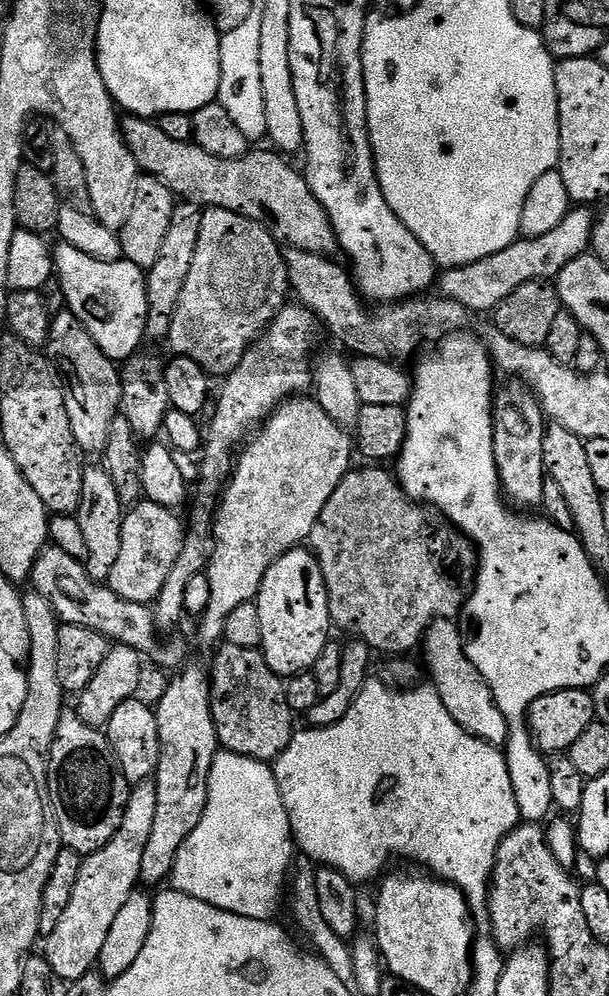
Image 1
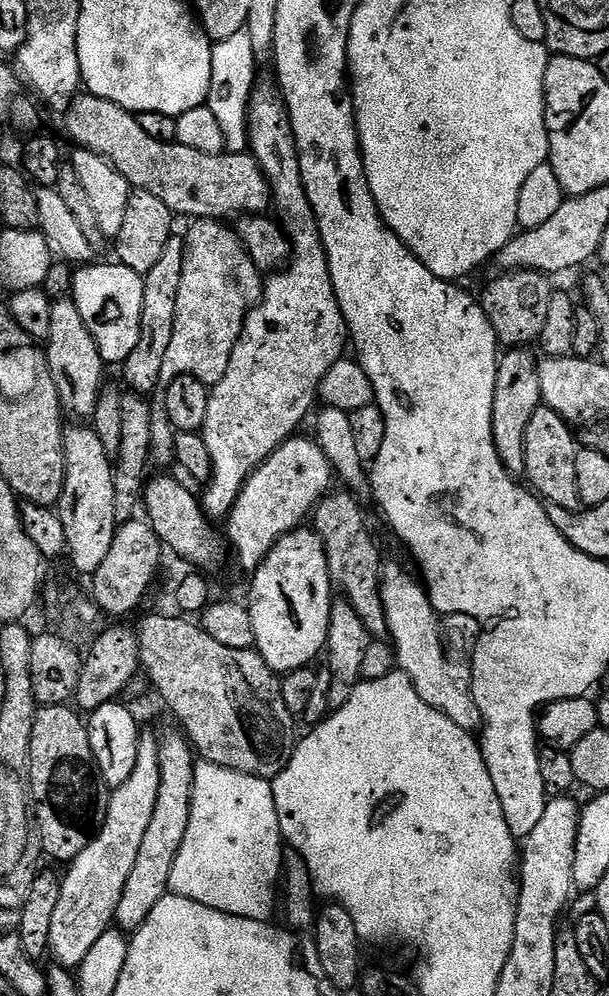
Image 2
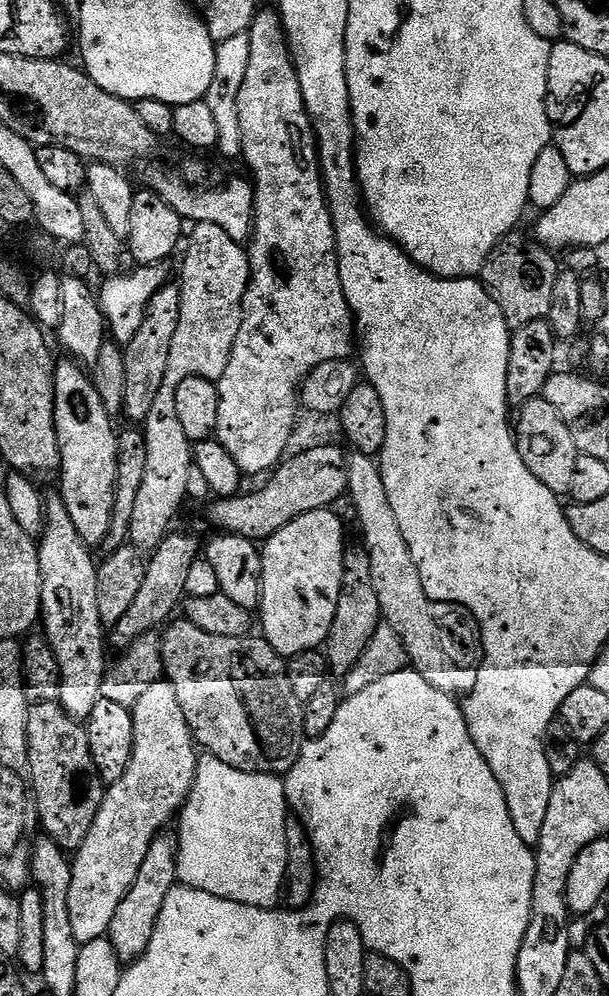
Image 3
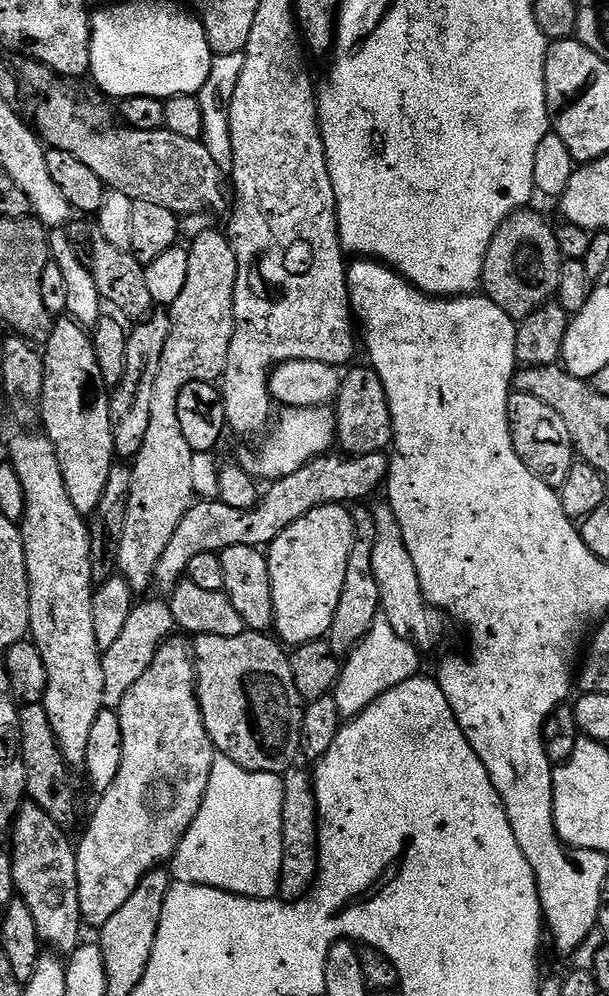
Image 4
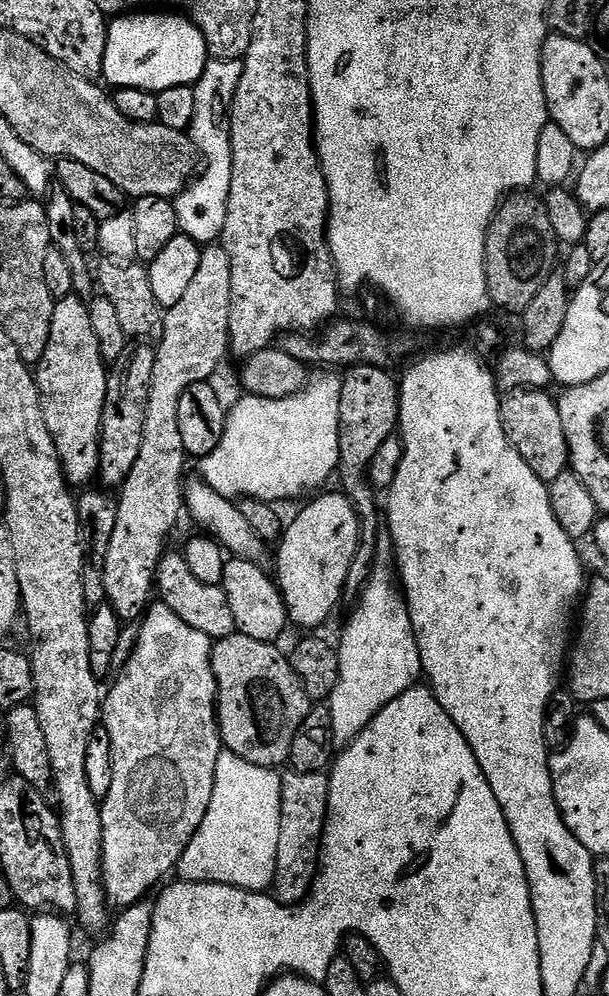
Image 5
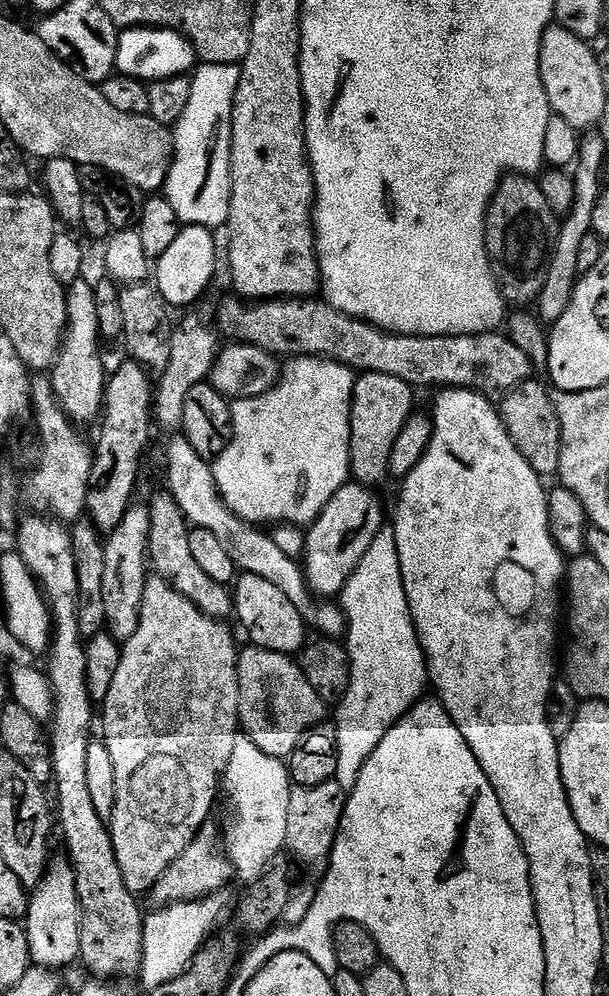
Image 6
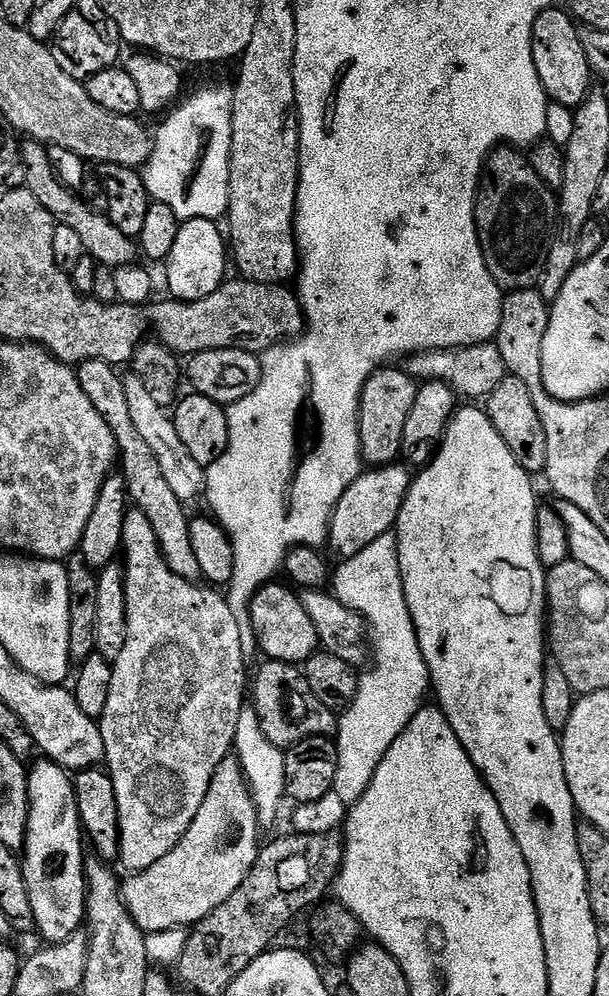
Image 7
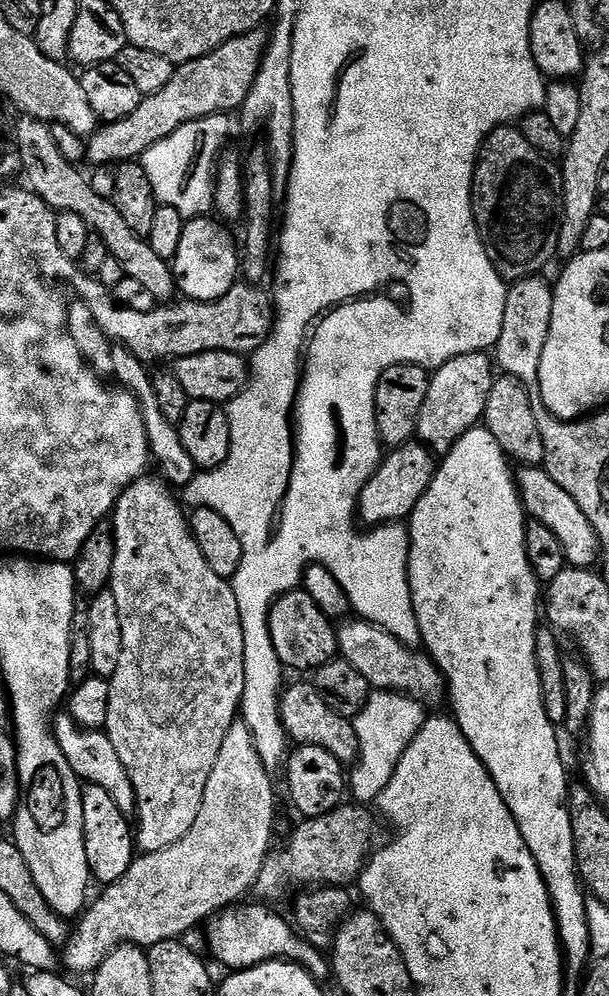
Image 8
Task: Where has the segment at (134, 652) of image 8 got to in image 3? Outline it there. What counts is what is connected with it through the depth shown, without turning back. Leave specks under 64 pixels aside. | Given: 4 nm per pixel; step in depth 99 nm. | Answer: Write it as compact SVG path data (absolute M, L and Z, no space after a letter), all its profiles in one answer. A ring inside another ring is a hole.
M164 678L157 681L131 710L134 754L130 758L130 766L126 766L126 774L122 774L122 778L118 778L118 782L111 784L105 791L104 801L94 818L92 828L84 837L83 844L75 849L72 860L70 922L74 925L74 938L82 946L107 937L110 922L113 921L122 898L126 898L130 886L134 886L134 878L138 878L138 870L150 846L167 829L164 827L171 820L173 823L177 819L196 781L198 745L192 739L192 731L186 722L186 714L182 714L182 702L178 702L174 686Z

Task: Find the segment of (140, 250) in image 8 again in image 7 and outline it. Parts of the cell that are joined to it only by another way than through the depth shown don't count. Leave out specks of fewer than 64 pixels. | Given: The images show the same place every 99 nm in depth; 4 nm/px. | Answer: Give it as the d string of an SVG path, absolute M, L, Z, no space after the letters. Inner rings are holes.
M25 139L20 145L20 153L22 154L22 166L26 170L24 187L30 194L34 194L34 198L38 198L38 202L42 202L42 206L46 206L46 210L50 210L57 224L70 226L70 230L78 233L78 238L82 238L85 253L91 256L97 265L115 270L137 263L137 241L133 237L122 234L122 230L114 226L114 222L107 214L96 212L85 199L60 181L50 162L48 148L45 145L39 144L37 140Z

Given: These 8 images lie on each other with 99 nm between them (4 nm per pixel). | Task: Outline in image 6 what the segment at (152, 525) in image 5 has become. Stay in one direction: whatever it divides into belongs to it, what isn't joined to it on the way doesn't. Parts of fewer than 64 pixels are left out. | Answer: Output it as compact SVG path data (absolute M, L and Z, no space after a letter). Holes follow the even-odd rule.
M192 316L181 328L179 325L173 331L170 360L166 362L164 371L159 373L160 385L157 383L154 388L154 420L157 425L160 423L164 428L179 429L182 406L186 406L186 394L190 394L196 384L205 383L211 377L212 364L218 355L218 336L213 325L208 324L203 324L198 317ZM132 506L122 518L116 529L107 533L104 549L106 550L106 567L102 570L102 606L104 607L104 628L109 636L121 642L134 638L134 630L138 628L140 606L144 586L150 579L148 554L148 535L150 534L150 514L147 507Z

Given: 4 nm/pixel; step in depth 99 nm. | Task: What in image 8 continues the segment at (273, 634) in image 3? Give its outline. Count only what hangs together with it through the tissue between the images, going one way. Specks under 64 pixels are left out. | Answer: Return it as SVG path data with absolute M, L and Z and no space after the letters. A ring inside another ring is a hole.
M419 442L404 444L401 448L393 448L383 457L376 473L366 482L360 491L358 501L358 516L365 525L379 526L381 524L395 524L407 521L414 506L426 494L430 482L434 478L438 467L437 457L432 449L425 448Z

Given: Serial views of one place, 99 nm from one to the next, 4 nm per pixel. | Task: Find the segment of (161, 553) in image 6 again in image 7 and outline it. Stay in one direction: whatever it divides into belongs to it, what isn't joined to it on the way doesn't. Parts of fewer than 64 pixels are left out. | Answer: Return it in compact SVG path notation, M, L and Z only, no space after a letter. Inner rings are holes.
M83 360L76 368L76 377L86 390L86 398L106 418L106 422L116 435L118 445L118 464L122 469L127 499L133 505L146 514L150 524L158 536L160 549L176 576L186 578L193 582L202 578L198 562L195 561L193 547L190 546L190 516L187 516L185 503L174 494L174 490L166 483L166 477L162 474L162 466L158 466L158 458L154 458L154 450L138 434L134 426L134 418L130 418L130 405L126 402L126 390L124 389L124 376L113 365L101 360Z

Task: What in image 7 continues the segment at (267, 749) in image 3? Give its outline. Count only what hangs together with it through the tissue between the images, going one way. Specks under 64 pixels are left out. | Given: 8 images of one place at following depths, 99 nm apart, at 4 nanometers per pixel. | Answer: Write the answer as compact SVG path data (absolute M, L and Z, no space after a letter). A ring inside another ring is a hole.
M265 659L263 663L256 677L253 680L251 677L250 700L262 722L266 738L270 738L274 746L287 750L299 740L311 736L331 737L338 727L337 713L314 698L314 690L310 690L310 682L306 682L303 671L297 665L277 660Z

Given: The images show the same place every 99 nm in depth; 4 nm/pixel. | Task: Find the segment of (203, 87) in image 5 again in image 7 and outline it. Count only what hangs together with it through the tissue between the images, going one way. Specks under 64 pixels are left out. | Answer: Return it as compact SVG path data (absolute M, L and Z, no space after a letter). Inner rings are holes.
M224 84L200 88L188 101L185 99L179 106L173 107L163 117L164 125L155 129L152 153L142 169L144 185L149 197L155 203L170 206L181 222L194 218L217 219L216 195L219 192L221 195L226 188L226 149L232 139L232 94L233 89Z

